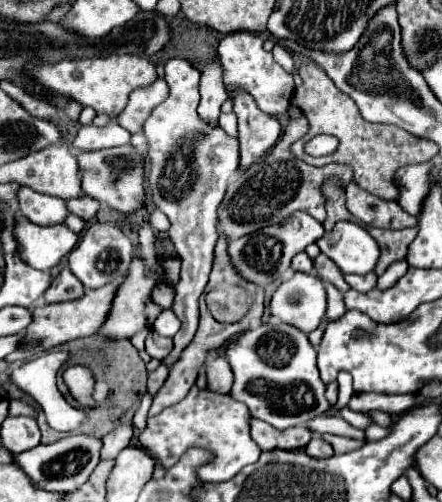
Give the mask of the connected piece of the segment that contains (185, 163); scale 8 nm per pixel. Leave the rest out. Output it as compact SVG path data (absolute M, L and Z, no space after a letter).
M170 59L166 61L164 71L170 93L168 99L160 103L152 117L148 117L144 123L144 135L150 145L148 187L152 191L154 205L172 223L168 233L182 259L180 279L176 283L176 295L170 307L182 321L182 329L174 335L172 353L162 359L162 363L172 367L198 329L198 299L208 283L214 245L218 239L218 205L224 199L230 177L238 171L238 139L228 137L220 127L206 125L198 117L196 107L200 101L200 71L192 67L190 61Z

